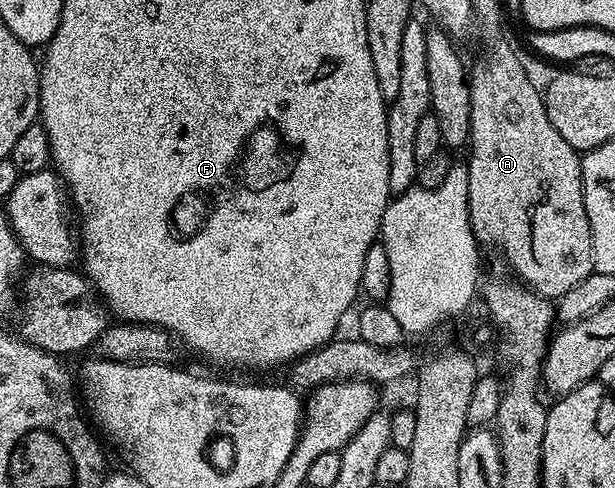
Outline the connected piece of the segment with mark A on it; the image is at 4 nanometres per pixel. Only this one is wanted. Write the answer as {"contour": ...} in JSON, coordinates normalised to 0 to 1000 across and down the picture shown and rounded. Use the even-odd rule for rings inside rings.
{"contour":[[[800,88],[787,105],[787,115],[769,135],[764,145],[764,168],[767,174],[767,281],[764,287],[764,311],[767,320],[758,328],[761,344],[761,434],[764,436],[764,461],[774,482],[774,496],[780,502],[795,498],[800,506],[808,506],[820,520],[820,531],[839,553],[837,570],[852,586],[872,596],[893,617],[902,617],[911,607],[927,600],[933,584],[940,584],[954,564],[964,561],[963,545],[963,480],[959,477],[959,453],[953,445],[953,412],[950,410],[950,373],[946,371],[946,346],[943,330],[945,311],[935,309],[901,264],[894,240],[885,221],[885,199],[880,180],[872,180],[865,172],[862,156],[852,148],[852,137],[846,131],[842,115],[833,107],[833,96],[826,88]]]}

